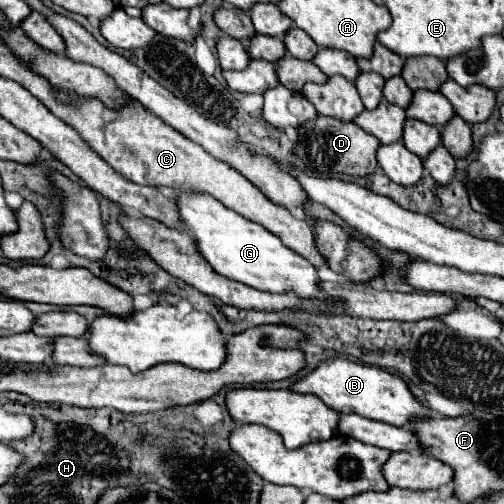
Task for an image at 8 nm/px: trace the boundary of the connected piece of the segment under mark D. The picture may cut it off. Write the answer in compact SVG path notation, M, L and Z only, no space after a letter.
M319 115L297 129L299 141L293 145L293 155L297 155L303 165L313 173L313 177L331 177L345 173L351 177L367 177L377 169L377 147L381 145L373 135L365 133L359 125L351 121L337 121L335 117Z

